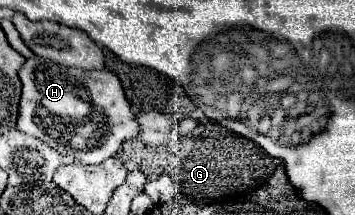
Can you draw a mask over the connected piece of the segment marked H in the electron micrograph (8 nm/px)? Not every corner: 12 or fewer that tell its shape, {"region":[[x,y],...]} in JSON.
{"region":[[32,56],[18,128],[82,164],[138,134],[120,80]]}

